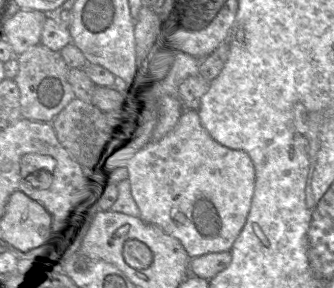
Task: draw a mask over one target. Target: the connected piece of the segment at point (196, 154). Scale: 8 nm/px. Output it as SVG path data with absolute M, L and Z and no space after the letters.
M184 110L178 123L169 133L157 142L146 144L127 165L126 173L131 194L140 210L140 219L146 223L159 226L167 234L177 238L191 259L208 253L229 251L232 248L246 222L255 189L255 169L249 155L242 150L230 149L215 141L203 127L196 110Z

